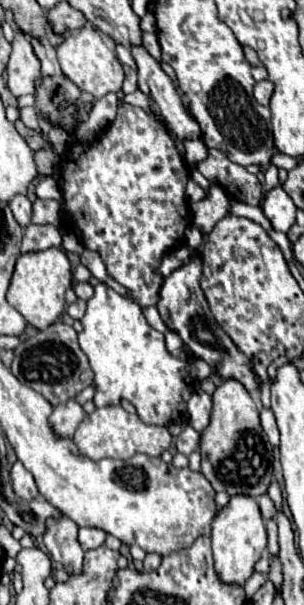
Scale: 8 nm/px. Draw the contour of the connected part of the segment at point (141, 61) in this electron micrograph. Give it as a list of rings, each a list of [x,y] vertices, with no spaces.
[[[131,47],[131,55],[133,55],[133,59],[135,59],[137,67],[139,67],[139,89],[151,99],[151,109],[153,109],[155,113],[159,113],[159,115],[165,117],[167,125],[163,125],[163,127],[165,127],[167,131],[175,133],[179,139],[183,139],[185,151],[187,151],[187,155],[185,155],[187,163],[189,163],[189,165],[197,165],[199,161],[203,161],[203,159],[207,157],[207,147],[205,147],[205,143],[203,143],[203,139],[201,139],[201,129],[199,129],[197,121],[187,113],[187,109],[185,109],[183,101],[181,101],[181,95],[179,95],[179,91],[175,89],[173,81],[171,81],[169,75],[161,69],[161,65],[147,53],[147,49],[145,49],[145,47]]]

